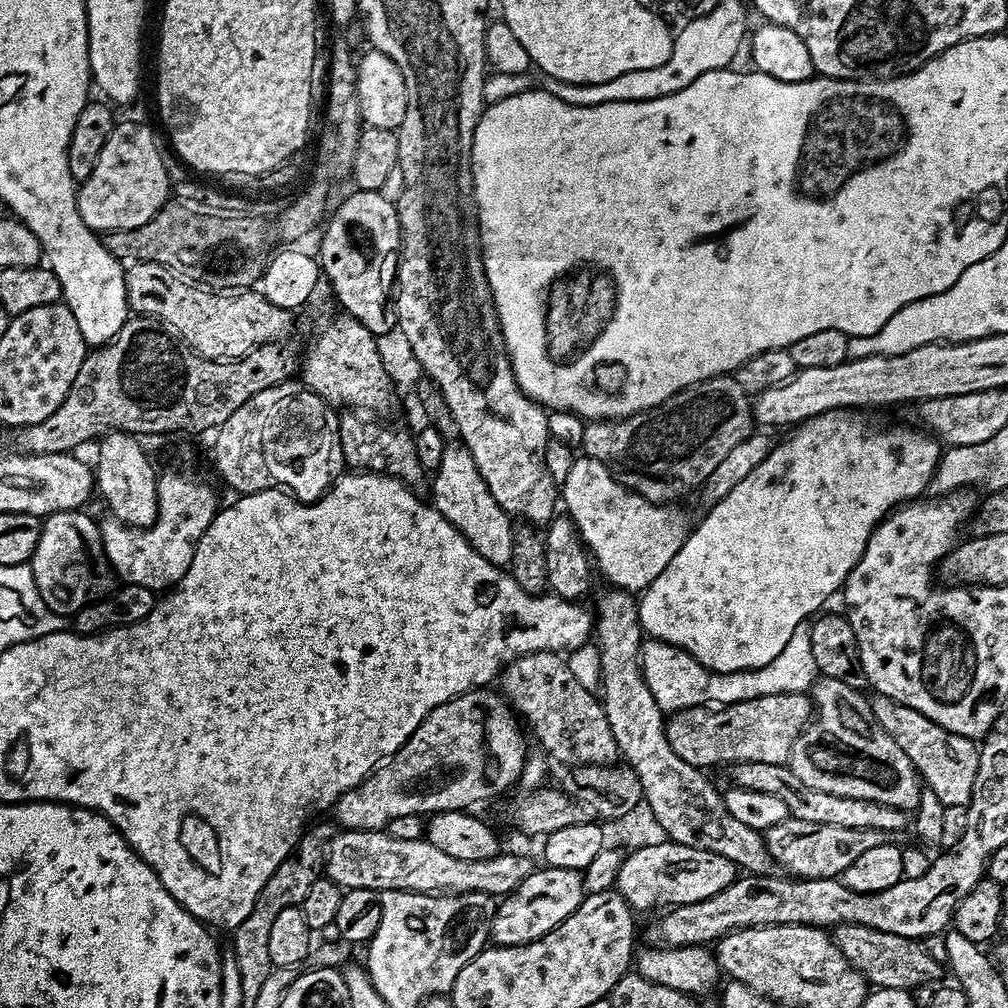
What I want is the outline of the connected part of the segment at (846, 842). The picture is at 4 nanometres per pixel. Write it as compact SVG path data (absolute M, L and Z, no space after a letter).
M791 818L778 822L778 826L767 829L763 833L763 838L773 861L779 867L781 864L785 868L783 869L785 873L805 880L827 880L839 877L866 850L873 849L874 846L885 843L886 840L885 833L878 830L850 830L850 826L830 826L829 824L802 822L801 820L793 820Z

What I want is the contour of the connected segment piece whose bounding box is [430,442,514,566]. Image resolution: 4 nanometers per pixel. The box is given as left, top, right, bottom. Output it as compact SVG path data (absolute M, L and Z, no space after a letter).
M452 442L442 454L442 466L438 466L430 480L430 500L434 507L457 528L486 558L486 562L508 566L511 562L513 545L513 517L509 516L498 502L494 502L494 494L486 486L482 474L478 474L478 466L474 466L474 458L463 443Z

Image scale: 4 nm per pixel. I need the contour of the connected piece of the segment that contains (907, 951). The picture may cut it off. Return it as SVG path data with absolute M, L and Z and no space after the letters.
M857 924L835 925L834 939L836 949L863 974L869 985L876 988L916 990L919 984L940 976L941 961L934 959L921 941L902 938L898 934L886 934L882 930L870 930L870 926Z

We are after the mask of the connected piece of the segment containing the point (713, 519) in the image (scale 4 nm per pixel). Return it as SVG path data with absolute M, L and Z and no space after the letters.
M835 408L795 425L789 431L792 433L781 444L780 441L773 443L772 453L768 455L766 462L762 462L762 466L746 474L746 478L742 478L742 482L738 482L738 486L734 486L734 490L730 490L730 494L726 494L722 502L707 509L704 521L689 531L684 545L680 547L678 554L674 554L674 558L670 558L666 570L662 570L662 574L658 574L658 578L654 578L654 582L650 582L650 586L639 597L640 626L651 639L673 644L676 648L689 652L703 668L709 668L712 672L753 672L756 668L774 662L774 658L782 654L786 642L790 642L790 634L794 634L794 630L801 628L809 618L815 617L823 609L820 607L835 592L837 595L843 589L844 580L860 561L873 528L892 509L917 499L929 487L942 453L940 441L927 431L915 432L912 428L871 428L860 416L861 413L856 410Z

